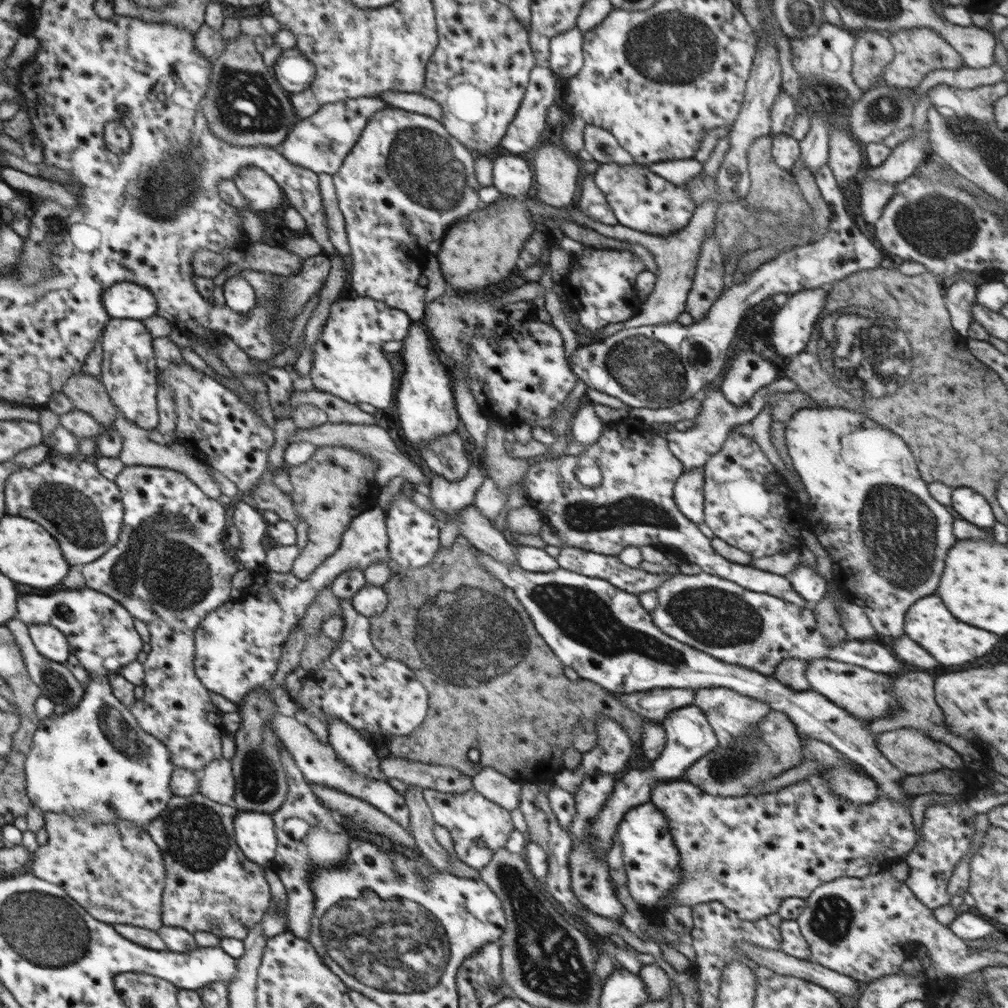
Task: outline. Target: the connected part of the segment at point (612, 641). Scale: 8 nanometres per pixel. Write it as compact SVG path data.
M478 550L474 551L474 556L480 562L480 566L486 568L486 572L496 577L505 587L514 591L520 604L528 611L530 620L539 636L553 650L561 663L566 668L575 670L582 679L599 684L612 693L624 694L663 688L730 688L744 696L765 702L772 710L779 710L787 714L788 718L796 725L799 735L803 734L803 736L828 744L836 752L863 767L865 774L875 780L882 795L886 795L903 807L910 807L912 796L898 785L898 781L904 774L879 749L877 734L870 730L872 722L857 719L845 708L834 704L828 697L822 696L812 689L796 692L772 675L760 674L736 664L726 664L705 652L700 652L671 638L654 625L651 613L641 605L639 595L620 590L607 580L569 572L560 567L556 571L548 573L529 572L518 565L508 567L500 561L492 559L487 553Z

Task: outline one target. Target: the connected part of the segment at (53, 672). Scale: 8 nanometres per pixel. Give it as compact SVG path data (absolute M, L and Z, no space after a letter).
M17 619L5 626L16 632L16 643L20 644L21 652L24 652L23 657L31 679L40 685L44 696L50 698L54 704L63 704L66 711L76 708L86 690L66 665L48 660L35 647L26 622Z

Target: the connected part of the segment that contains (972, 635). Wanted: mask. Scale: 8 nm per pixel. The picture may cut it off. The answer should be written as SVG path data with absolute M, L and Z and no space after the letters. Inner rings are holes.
M925 596L907 610L904 619L904 635L910 636L914 642L918 642L922 648L926 648L939 664L944 666L960 666L966 662L972 662L974 658L986 656L990 650L996 648L998 636L992 632L984 632L982 628L972 628L960 620L956 620L944 606L938 596Z

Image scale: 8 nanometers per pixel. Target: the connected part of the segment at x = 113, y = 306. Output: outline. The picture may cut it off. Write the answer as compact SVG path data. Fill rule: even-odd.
M132 282L114 284L105 292L103 300L111 318L142 321L157 314L154 295Z

